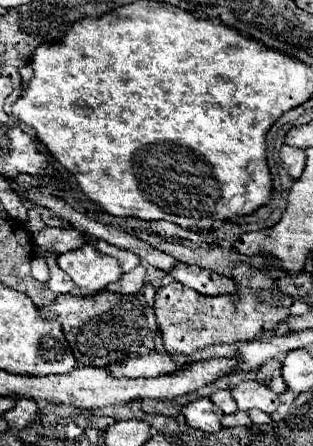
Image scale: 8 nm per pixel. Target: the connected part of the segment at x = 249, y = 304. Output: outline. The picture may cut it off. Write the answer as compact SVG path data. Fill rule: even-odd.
M237 263L233 279L239 287L239 295L219 295L205 297L181 283L169 283L161 287L155 295L155 315L159 321L161 337L167 353L189 353L199 351L201 347L217 345L217 343L233 343L233 341L251 341L265 331L273 331L279 323L289 319L287 309L269 307L259 297L261 289L277 291L271 277L263 271L253 271L253 267L245 263Z

